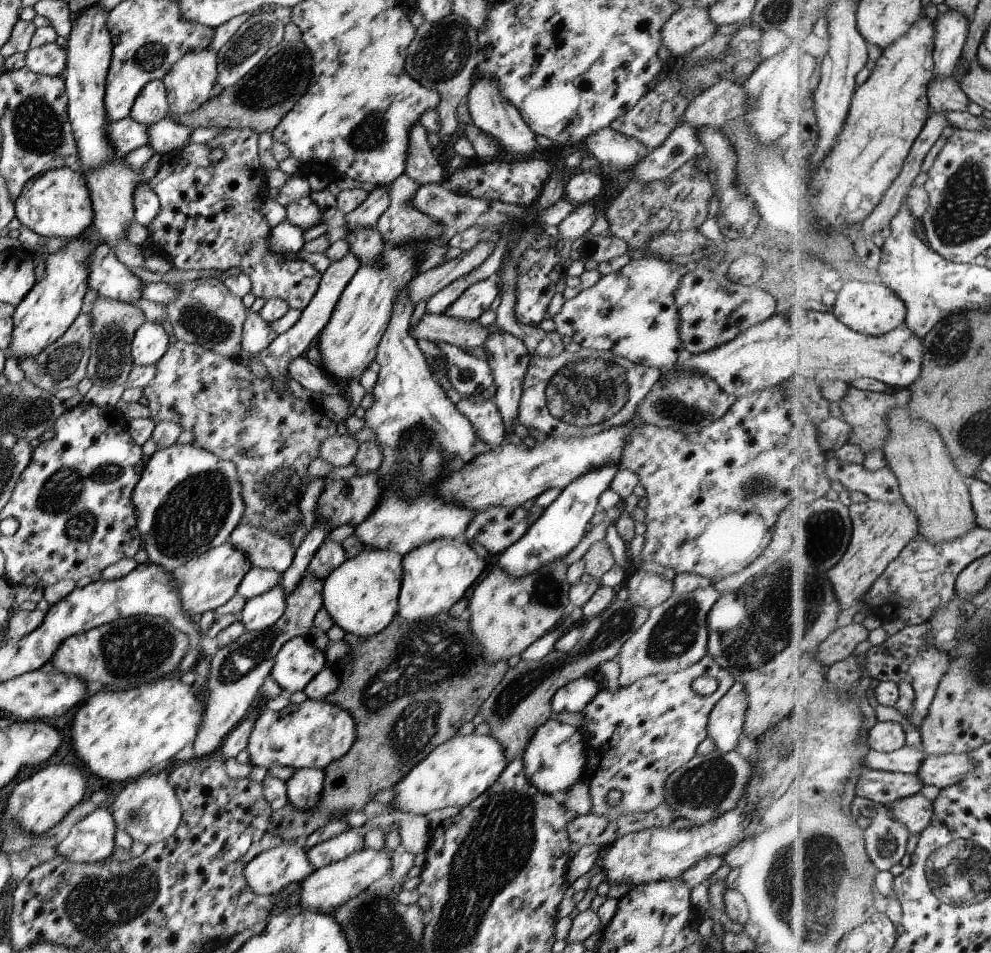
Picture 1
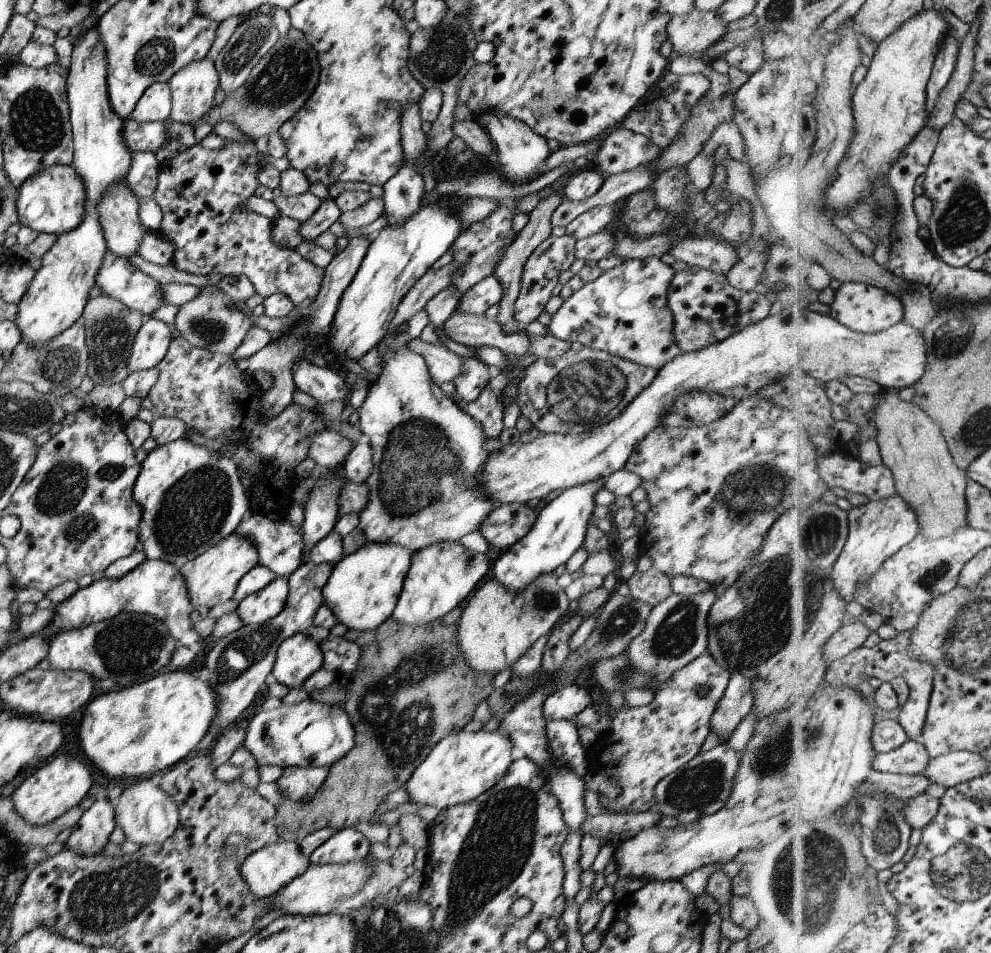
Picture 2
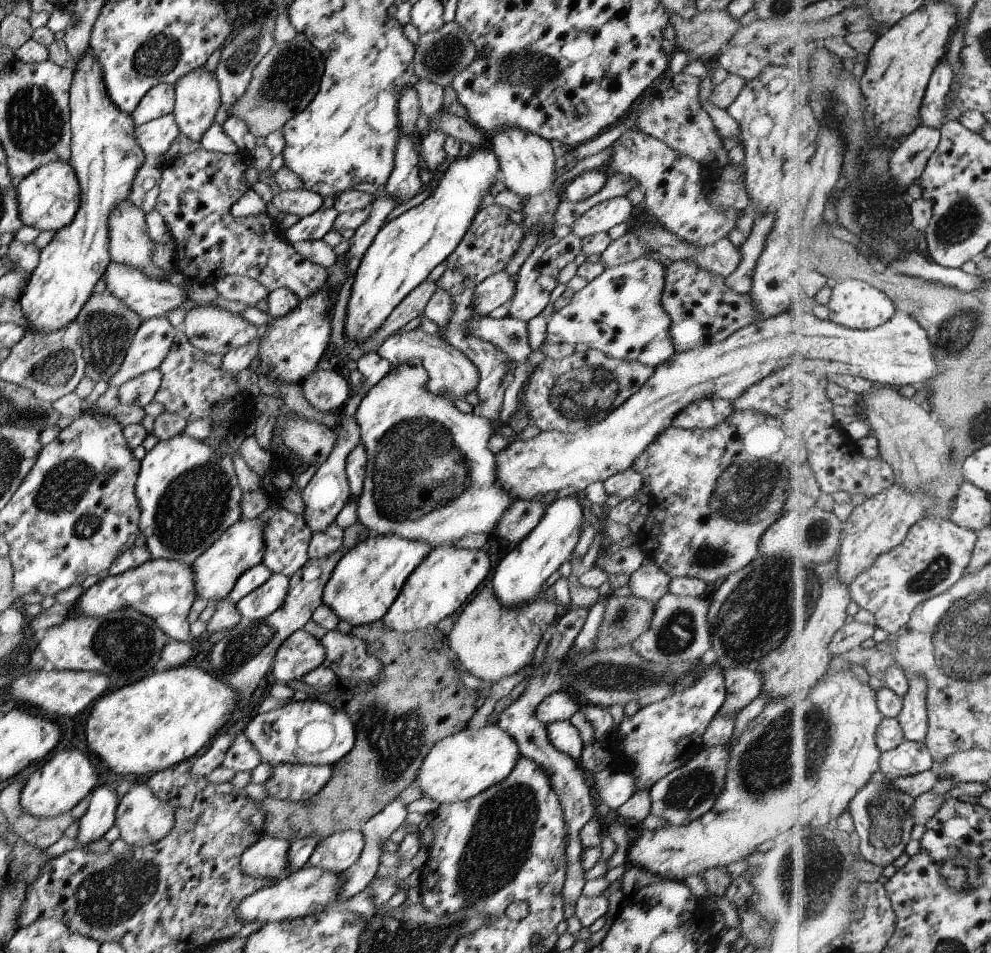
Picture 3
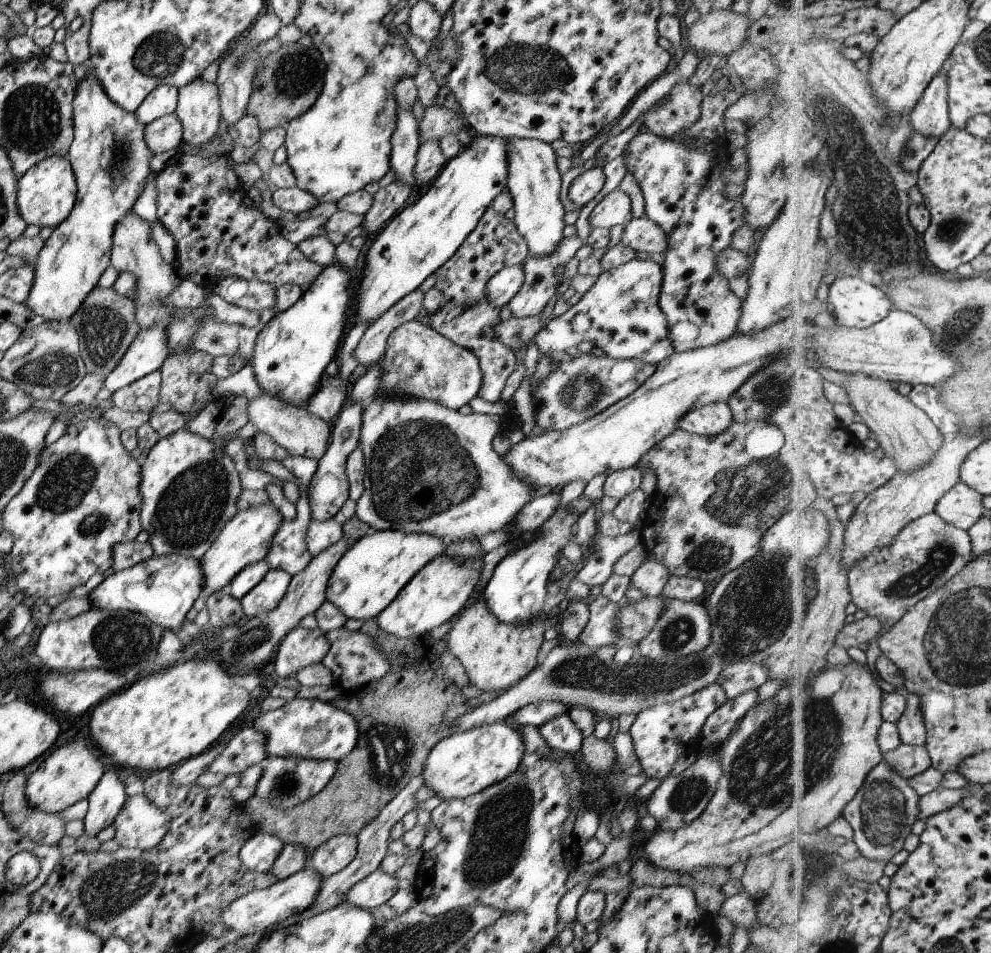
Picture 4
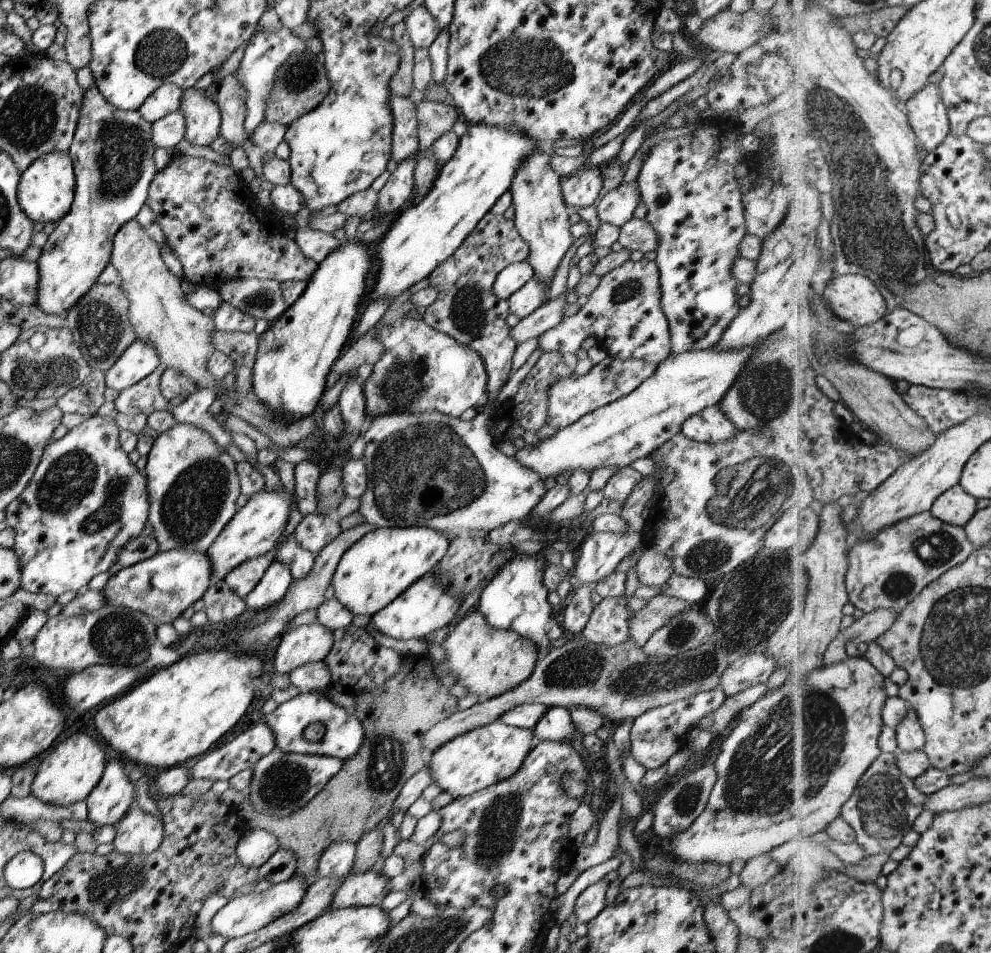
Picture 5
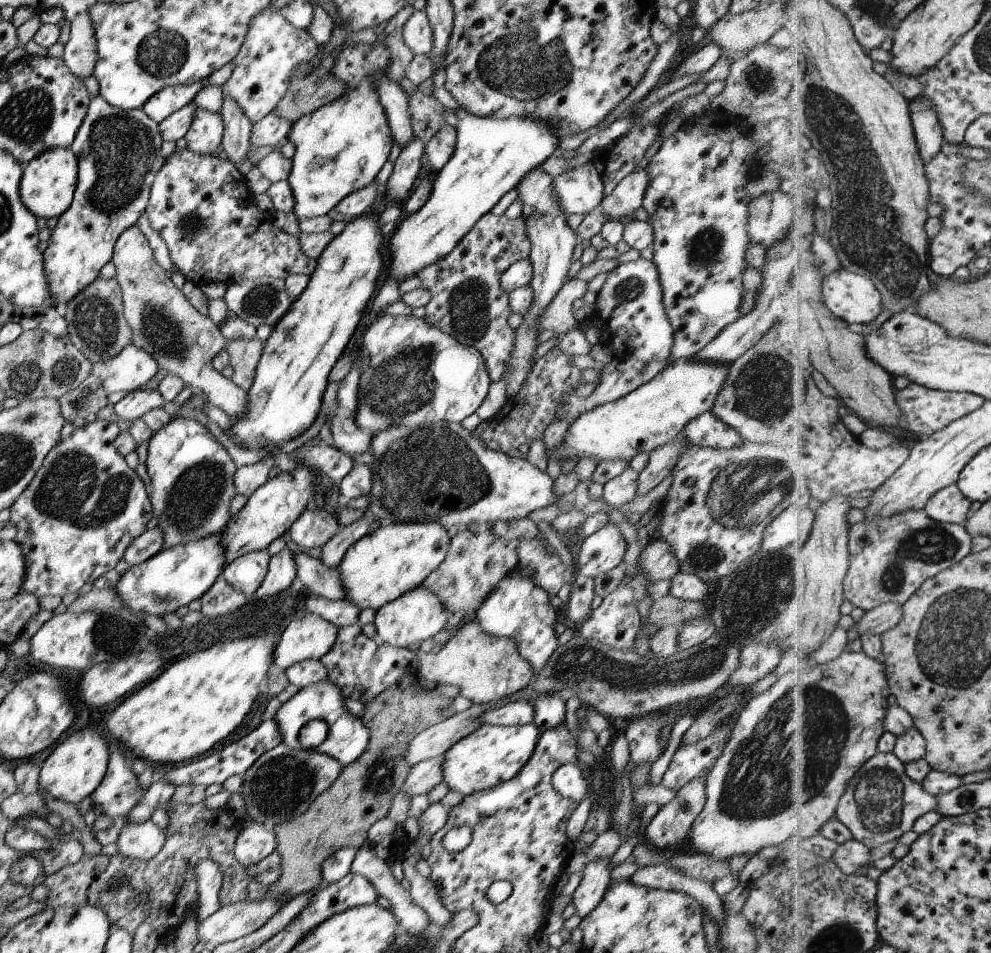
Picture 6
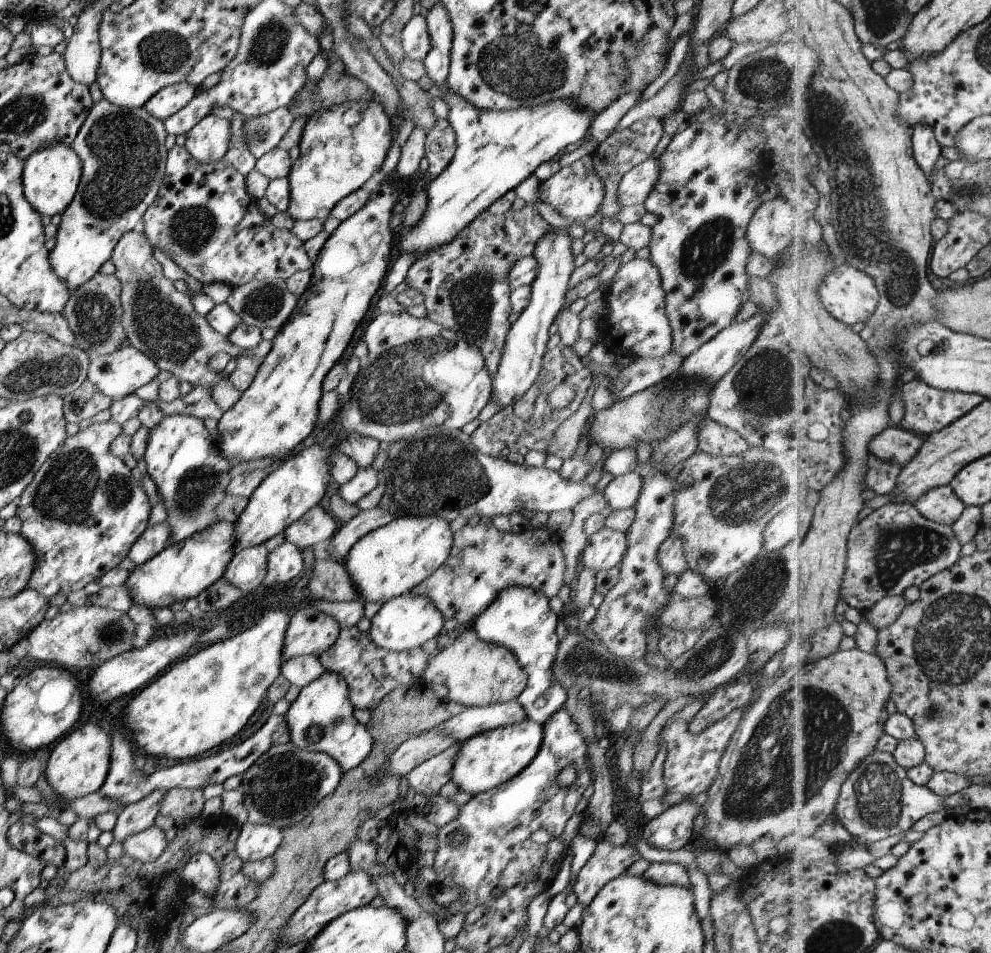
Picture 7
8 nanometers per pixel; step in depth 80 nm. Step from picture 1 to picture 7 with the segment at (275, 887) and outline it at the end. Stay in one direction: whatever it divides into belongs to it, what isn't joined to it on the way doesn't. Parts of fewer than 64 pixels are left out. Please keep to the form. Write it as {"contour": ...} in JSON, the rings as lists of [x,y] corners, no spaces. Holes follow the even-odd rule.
{"contour":[[[246,821],[239,826],[239,833],[234,843],[235,855],[242,862],[272,857],[281,840],[281,829]]]}

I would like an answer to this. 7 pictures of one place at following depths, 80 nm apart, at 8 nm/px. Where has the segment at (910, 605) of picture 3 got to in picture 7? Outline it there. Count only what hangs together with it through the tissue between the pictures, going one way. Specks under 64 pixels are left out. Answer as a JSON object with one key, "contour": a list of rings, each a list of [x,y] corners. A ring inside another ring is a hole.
{"contour":[[[889,503],[853,530],[840,598],[859,612],[869,612],[883,598],[905,594],[910,586],[919,588],[935,574],[951,569],[962,558],[961,548],[952,526],[928,520],[913,503]]]}

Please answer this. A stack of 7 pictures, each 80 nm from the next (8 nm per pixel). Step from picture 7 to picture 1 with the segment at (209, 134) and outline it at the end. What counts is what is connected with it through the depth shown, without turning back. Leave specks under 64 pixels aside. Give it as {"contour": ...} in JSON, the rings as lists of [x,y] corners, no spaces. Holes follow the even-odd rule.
{"contour":[[[210,47],[201,52],[189,51],[183,54],[183,58],[179,58],[160,80],[167,94],[168,112],[173,116],[179,116],[197,110],[205,100],[209,100],[209,91],[215,84],[216,76],[216,52],[213,52]]]}

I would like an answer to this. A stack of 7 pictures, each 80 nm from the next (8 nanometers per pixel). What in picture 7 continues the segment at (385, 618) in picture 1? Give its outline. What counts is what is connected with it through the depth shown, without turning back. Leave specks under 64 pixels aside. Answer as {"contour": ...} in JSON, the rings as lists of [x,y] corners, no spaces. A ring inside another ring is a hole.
{"contour":[[[440,515],[399,516],[355,542],[342,566],[363,603],[379,602],[383,605],[408,593],[437,570],[449,556],[451,546],[453,536],[449,522]]]}

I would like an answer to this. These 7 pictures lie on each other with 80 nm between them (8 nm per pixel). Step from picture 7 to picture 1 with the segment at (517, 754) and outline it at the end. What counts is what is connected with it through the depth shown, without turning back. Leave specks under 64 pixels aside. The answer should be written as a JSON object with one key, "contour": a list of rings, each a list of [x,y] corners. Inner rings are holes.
{"contour":[[[455,734],[446,742],[433,748],[429,755],[393,786],[391,806],[401,812],[425,815],[432,810],[448,806],[465,806],[481,795],[499,778],[505,769],[505,750],[497,738]]]}

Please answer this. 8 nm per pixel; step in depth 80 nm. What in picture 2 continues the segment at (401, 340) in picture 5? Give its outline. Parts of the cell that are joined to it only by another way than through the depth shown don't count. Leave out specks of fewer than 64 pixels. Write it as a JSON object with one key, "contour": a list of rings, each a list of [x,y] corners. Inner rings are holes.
{"contour":[[[409,338],[409,342],[405,346],[407,346],[407,350],[419,354],[425,360],[433,386],[439,386],[443,382],[453,382],[457,378],[457,374],[461,372],[463,358],[449,352],[442,345],[426,343],[420,338]]]}

